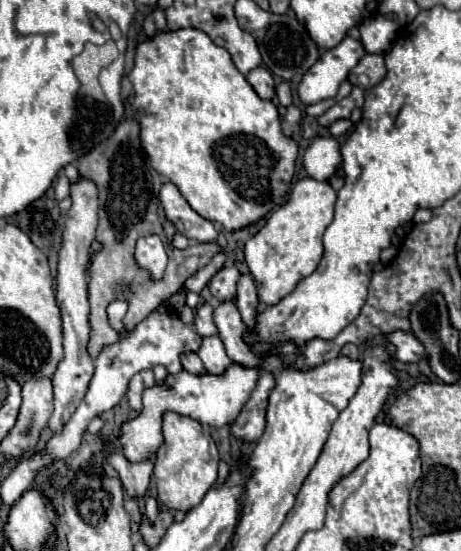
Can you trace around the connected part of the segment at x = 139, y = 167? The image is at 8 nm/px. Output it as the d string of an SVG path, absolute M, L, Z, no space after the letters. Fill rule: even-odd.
M127 119L123 121L117 131L101 143L91 153L83 155L79 159L79 173L85 179L91 179L97 185L99 191L99 227L97 227L97 241L103 243L103 251L91 257L89 265L89 303L91 303L91 341L89 341L89 353L93 359L99 355L103 345L115 343L119 335L109 327L105 309L107 305L117 299L125 297L129 301L129 311L123 319L125 327L133 329L137 323L141 323L151 311L155 311L165 299L169 299L175 291L183 289L185 281L203 265L211 261L213 255L221 253L223 247L217 243L193 243L187 249L175 249L165 237L169 265L167 273L161 281L153 281L149 271L137 265L135 261L135 243L143 235L141 223L145 217L149 217L149 223L161 223L161 203L159 203L159 189L163 185L161 175L149 165L147 153L141 147L139 139L139 121Z

